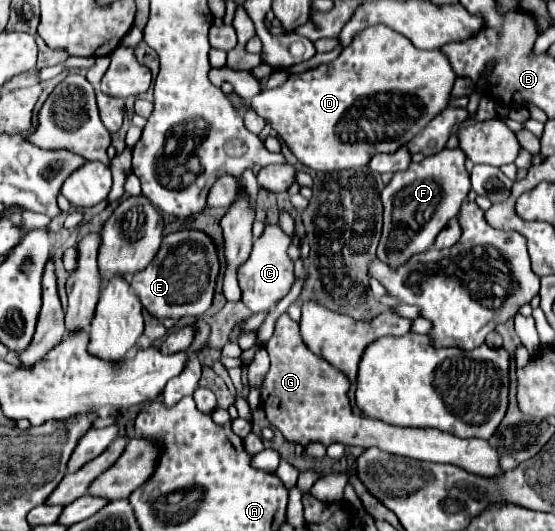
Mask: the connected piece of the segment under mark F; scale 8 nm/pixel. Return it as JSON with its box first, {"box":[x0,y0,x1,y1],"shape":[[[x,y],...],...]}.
{"box":[377,149,471,265],"shape":[[[441,149],[425,157],[421,163],[411,163],[405,171],[397,171],[381,191],[383,201],[383,235],[377,247],[377,257],[387,265],[401,265],[407,257],[425,251],[435,241],[439,229],[459,213],[461,203],[471,189],[469,173],[465,169],[465,153],[455,149]]]}

